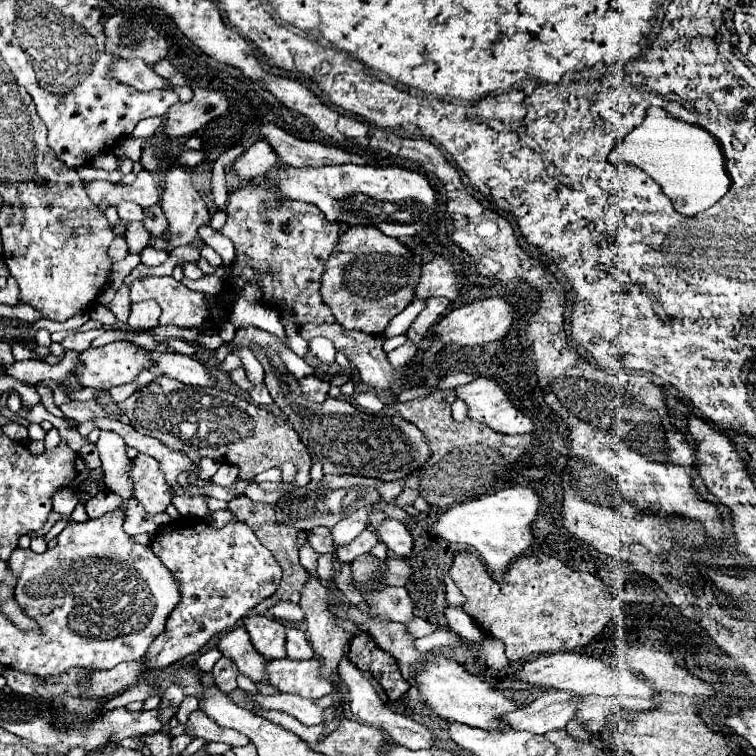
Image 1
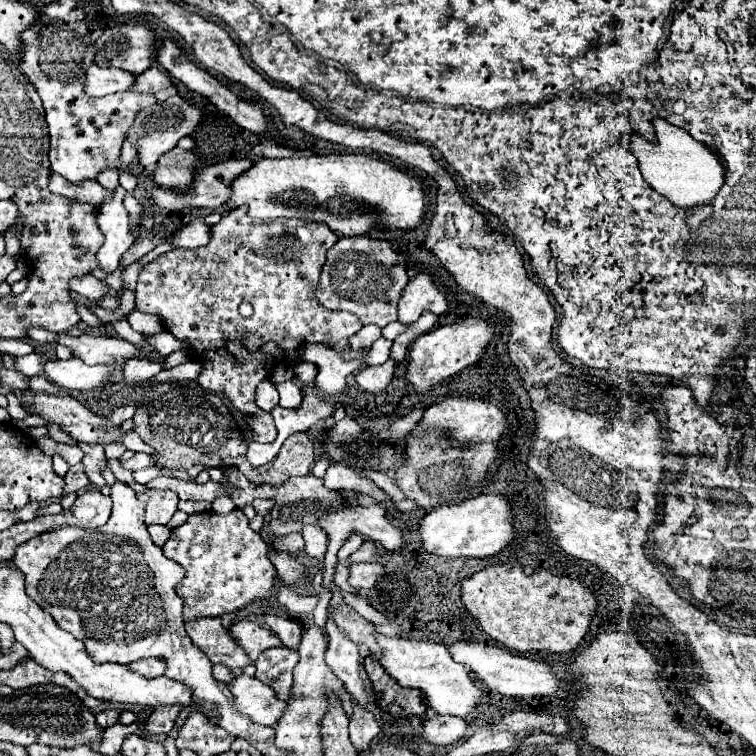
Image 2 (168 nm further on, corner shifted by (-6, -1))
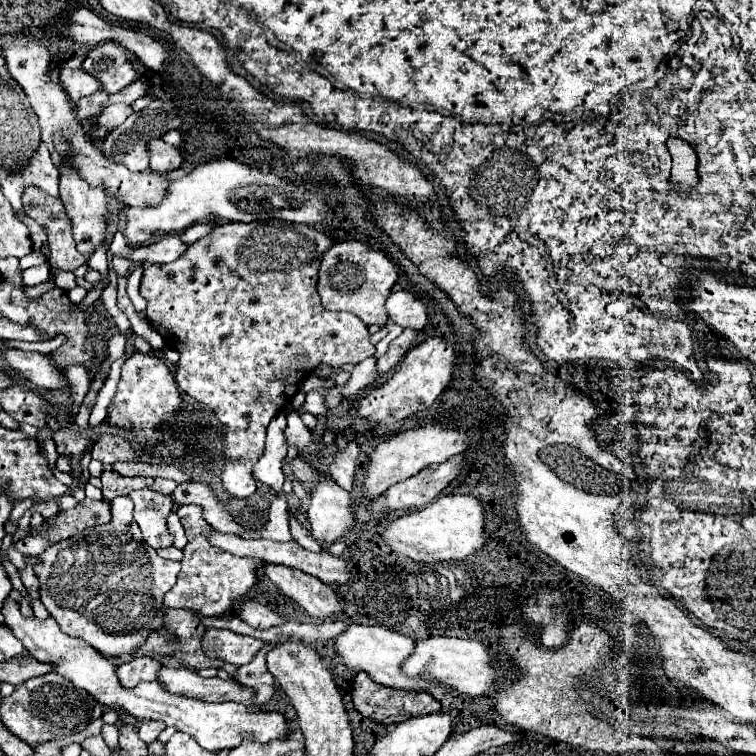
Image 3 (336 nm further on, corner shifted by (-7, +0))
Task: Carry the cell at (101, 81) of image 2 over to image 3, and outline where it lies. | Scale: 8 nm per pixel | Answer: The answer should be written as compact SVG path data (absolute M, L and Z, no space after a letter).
M62 67L58 73L58 83L60 87L66 91L66 95L70 97L70 101L78 101L84 95L90 95L94 91L98 91L98 81L92 75L86 75L82 69L70 69L70 67Z

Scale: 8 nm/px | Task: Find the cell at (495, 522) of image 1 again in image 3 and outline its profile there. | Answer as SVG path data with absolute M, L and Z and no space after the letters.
M442 495L428 503L422 511L408 513L392 521L384 533L382 541L390 551L404 555L414 561L448 561L448 559L466 559L470 553L478 551L484 545L484 511L478 499L466 495Z

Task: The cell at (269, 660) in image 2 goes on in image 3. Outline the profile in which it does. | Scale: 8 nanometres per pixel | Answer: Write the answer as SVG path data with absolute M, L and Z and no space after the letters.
M266 643L266 647L262 647L258 651L258 655L248 663L248 665L242 665L238 669L238 673L234 673L230 679L252 689L254 691L254 697L252 701L258 703L258 705L264 705L272 699L274 695L274 677L270 675L270 671L266 669L266 653L270 651L270 643Z

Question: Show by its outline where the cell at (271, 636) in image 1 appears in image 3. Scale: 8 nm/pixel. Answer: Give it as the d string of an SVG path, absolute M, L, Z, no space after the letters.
M206 629L204 637L202 637L202 651L208 657L214 659L222 659L226 663L232 665L246 665L250 663L250 659L254 659L254 655L258 653L258 649L264 645L264 641L260 639L252 639L248 635L238 635L226 629Z

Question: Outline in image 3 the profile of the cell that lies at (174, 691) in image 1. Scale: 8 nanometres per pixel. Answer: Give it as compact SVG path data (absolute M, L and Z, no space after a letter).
M142 721L138 733L140 733L140 739L142 739L146 745L150 745L152 741L158 739L158 735L160 735L164 729L166 729L164 723L158 723L158 721Z

